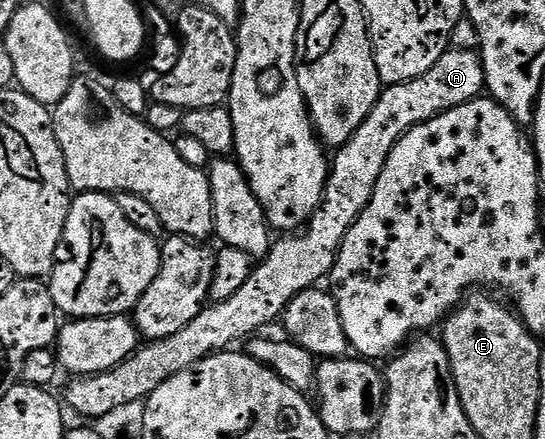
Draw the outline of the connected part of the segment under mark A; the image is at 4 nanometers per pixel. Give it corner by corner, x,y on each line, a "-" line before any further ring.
450,47
443,58
439,58
439,62
427,70
427,74
382,87
381,97
375,102
371,114
363,118
363,126
355,130
353,137
342,148
336,149
334,156
337,157
332,157
329,165
329,177
321,204
313,211
309,223
300,229
299,235
289,234
277,238
281,240
274,239
269,253
254,267
242,288
236,294
231,294
231,298
210,303
204,312
187,322
179,334
171,334
171,338
138,347
133,355
111,370
70,379
64,403
69,403
81,416
101,417
124,403
145,400
156,388
163,386
167,378
175,378
175,374
195,366
214,352
223,352
240,345
237,344
240,340
248,341
272,320
280,321
285,308
298,294
320,285
321,279
324,276
326,279
332,273
343,238
347,238
351,226
371,202
371,194
375,194
375,182
379,182
379,174
383,174
383,166
393,147
416,124
478,99
485,91
485,71
480,55
471,48
455,47

